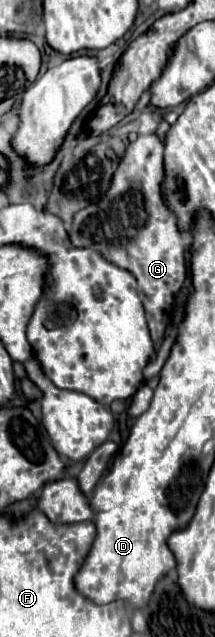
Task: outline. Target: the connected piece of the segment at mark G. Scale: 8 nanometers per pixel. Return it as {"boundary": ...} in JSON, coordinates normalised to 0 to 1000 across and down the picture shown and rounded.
{"boundary":[[[642,214],[623,223],[595,226],[577,245],[558,248],[558,257],[521,276],[521,289],[456,320],[409,320],[409,327],[381,327],[344,336],[335,361],[316,364],[326,383],[353,389],[447,389],[484,408],[540,414],[549,421],[577,421],[614,427],[642,440],[642,458],[670,468],[670,487],[679,502],[698,512],[698,524],[716,537],[753,537],[772,512],[791,505],[791,484],[809,465],[837,458],[856,440],[865,440],[865,377],[856,367],[828,361],[819,339],[763,327],[763,311],[744,308],[744,289],[763,286],[763,226],[716,214]]]}

